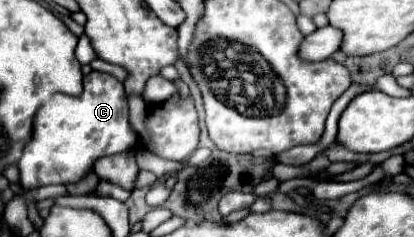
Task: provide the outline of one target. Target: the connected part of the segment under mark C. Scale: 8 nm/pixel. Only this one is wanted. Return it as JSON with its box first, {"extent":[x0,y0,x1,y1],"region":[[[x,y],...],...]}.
{"extent":[18,70,138,188],"region":[[[92,70],[84,76],[84,92],[80,96],[54,94],[38,108],[32,140],[18,162],[20,186],[36,188],[78,182],[98,158],[134,150],[136,142],[138,138],[128,124],[124,84],[110,74]]]}

